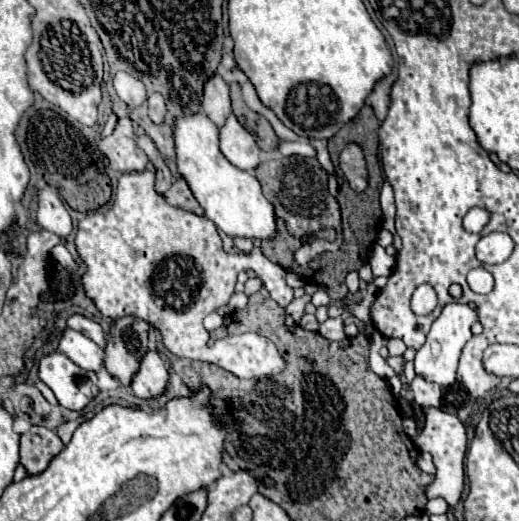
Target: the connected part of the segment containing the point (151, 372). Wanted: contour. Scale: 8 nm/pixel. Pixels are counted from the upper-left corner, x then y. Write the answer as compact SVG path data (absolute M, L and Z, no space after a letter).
M148 351L142 357L140 367L132 377L132 383L130 383L132 393L140 399L152 399L166 389L166 383L168 383L168 371L158 351Z

